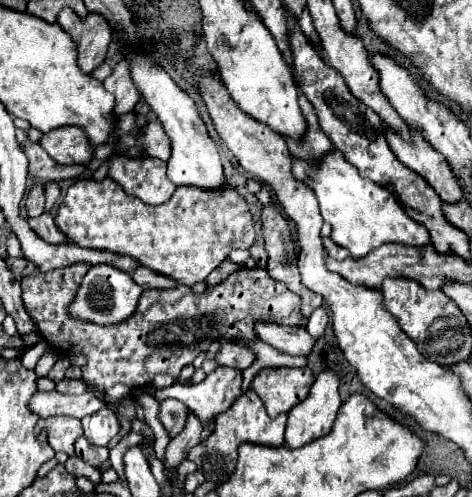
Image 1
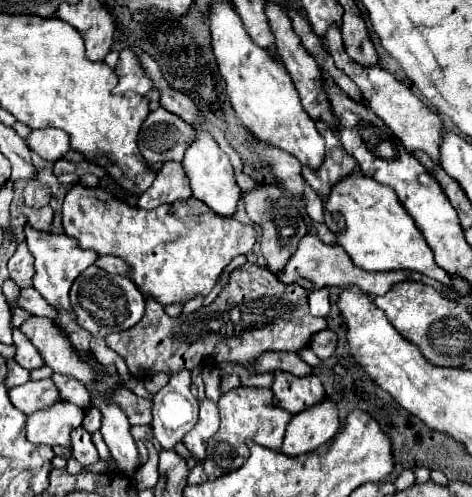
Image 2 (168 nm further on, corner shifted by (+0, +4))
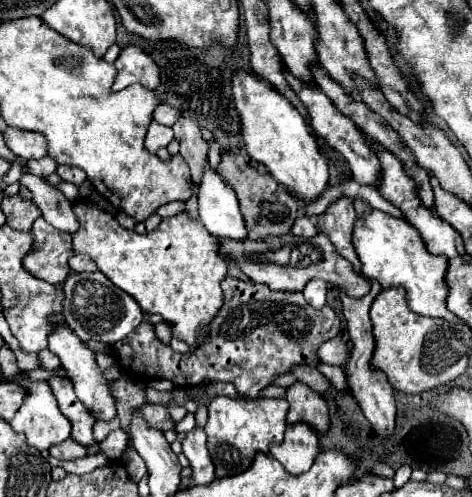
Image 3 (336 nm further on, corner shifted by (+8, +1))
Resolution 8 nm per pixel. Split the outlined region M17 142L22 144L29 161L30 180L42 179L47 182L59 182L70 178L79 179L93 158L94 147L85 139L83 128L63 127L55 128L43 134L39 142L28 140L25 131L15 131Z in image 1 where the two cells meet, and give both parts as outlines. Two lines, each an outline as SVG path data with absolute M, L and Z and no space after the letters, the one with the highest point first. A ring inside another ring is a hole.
M55 128L43 134L39 144L57 164L87 165L93 158L94 147L85 139L83 128Z
M15 131L17 142L22 144L29 161L30 180L42 179L47 182L59 182L70 178L79 179L86 170L86 165L57 164L48 153L40 147L39 142L28 140L25 131Z

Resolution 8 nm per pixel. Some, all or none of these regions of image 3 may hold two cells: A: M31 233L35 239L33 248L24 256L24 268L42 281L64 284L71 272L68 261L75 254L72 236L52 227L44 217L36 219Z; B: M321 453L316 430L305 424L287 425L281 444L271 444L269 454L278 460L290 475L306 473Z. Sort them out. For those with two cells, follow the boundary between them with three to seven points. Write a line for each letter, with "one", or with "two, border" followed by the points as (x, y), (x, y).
A: one
B: one

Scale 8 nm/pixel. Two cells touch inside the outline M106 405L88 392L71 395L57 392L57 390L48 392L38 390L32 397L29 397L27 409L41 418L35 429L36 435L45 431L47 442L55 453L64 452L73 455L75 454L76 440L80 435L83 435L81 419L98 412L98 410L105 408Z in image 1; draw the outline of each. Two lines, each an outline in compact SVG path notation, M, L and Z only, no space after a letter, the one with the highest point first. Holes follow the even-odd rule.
M38 390L29 397L27 409L41 419L54 416L73 416L82 419L105 408L106 405L88 392L71 395L57 390L48 392Z
M54 416L40 419L36 435L45 431L46 439L55 453L75 454L75 443L83 435L81 419L73 416Z

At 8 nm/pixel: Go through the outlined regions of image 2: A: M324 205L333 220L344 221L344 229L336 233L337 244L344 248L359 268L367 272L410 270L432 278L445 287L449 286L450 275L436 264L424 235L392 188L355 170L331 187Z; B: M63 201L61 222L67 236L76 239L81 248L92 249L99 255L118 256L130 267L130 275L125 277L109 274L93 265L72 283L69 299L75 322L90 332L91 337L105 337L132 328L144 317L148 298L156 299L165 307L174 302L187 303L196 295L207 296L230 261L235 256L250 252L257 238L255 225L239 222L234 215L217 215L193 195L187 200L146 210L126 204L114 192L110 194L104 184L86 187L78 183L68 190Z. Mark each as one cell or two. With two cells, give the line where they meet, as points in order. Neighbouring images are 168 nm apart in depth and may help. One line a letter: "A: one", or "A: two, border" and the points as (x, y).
A: one
B: two, border (129, 276), (130, 280), (147, 298)

